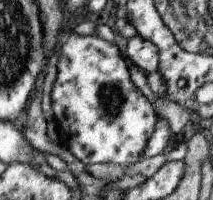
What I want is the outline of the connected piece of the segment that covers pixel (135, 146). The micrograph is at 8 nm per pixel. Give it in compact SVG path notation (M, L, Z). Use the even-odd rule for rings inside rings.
M73 30L64 38L59 50L57 75L51 90L53 118L58 127L69 136L65 146L83 164L107 164L113 162L119 165L129 165L141 160L143 150L149 138L155 132L157 113L154 104L141 94L141 90L130 80L129 63L121 56L119 48L99 36L79 35Z

